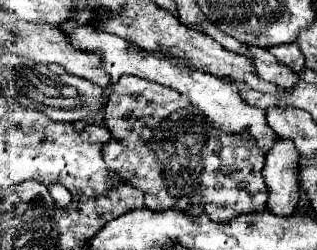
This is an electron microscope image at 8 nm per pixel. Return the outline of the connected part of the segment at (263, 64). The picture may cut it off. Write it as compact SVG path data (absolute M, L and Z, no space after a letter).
M251 46L249 48L255 56L253 60L253 66L257 70L257 74L267 80L267 82L275 82L277 86L289 90L291 86L295 86L295 82L299 82L299 74L295 74L293 70L289 70L285 64L279 64L267 50L263 48L255 48Z

